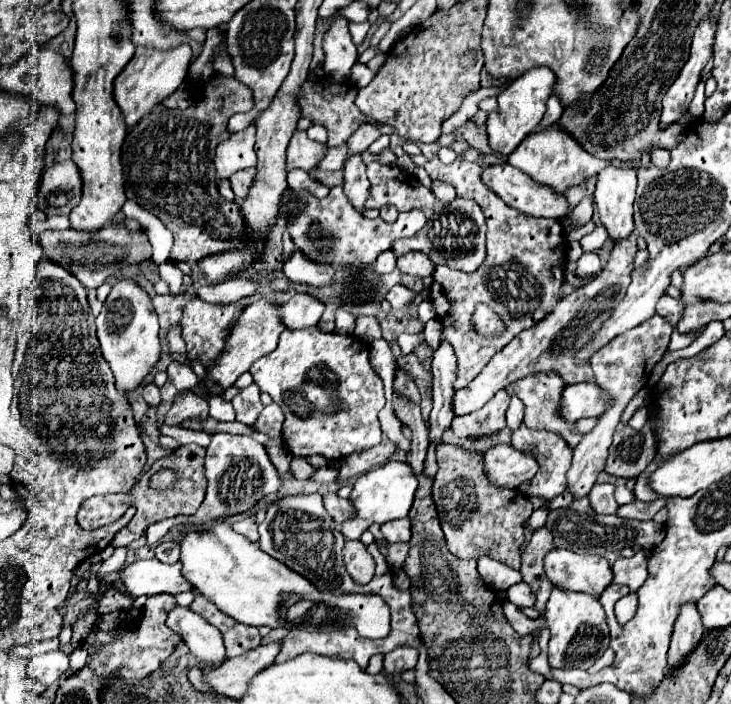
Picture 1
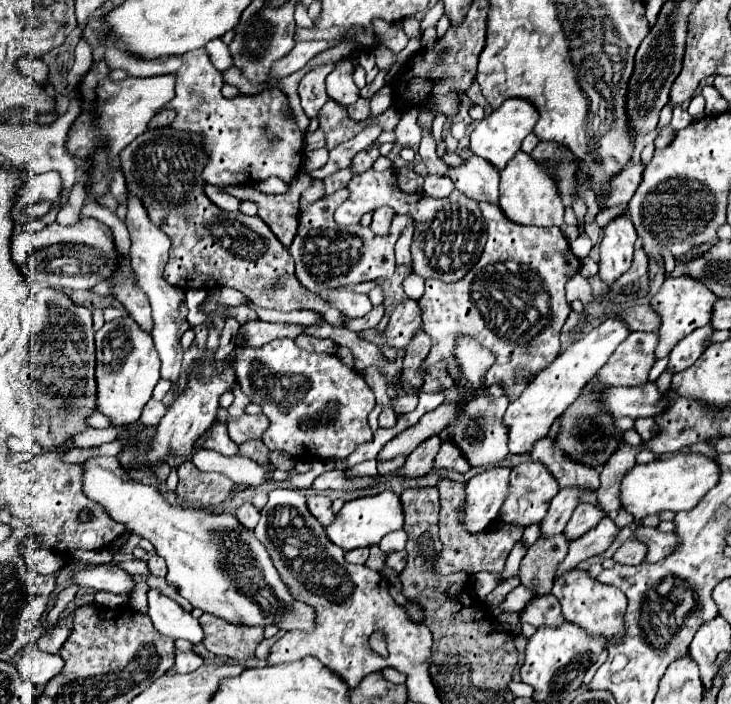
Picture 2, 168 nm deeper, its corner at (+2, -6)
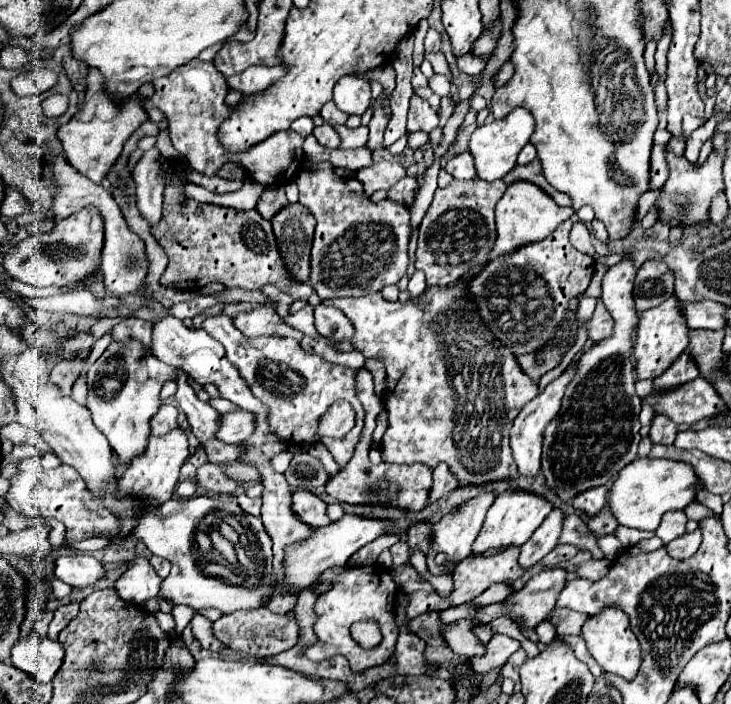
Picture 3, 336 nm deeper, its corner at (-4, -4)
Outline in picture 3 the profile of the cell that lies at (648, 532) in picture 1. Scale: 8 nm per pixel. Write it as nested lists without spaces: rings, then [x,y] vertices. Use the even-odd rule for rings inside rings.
[[[693,531],[693,533],[683,533],[681,537],[673,539],[671,543],[665,545],[667,553],[673,557],[673,559],[689,559],[697,547],[701,543],[701,531]]]

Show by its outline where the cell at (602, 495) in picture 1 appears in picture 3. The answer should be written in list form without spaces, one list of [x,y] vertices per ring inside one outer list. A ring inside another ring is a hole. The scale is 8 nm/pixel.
[[[573,513],[565,517],[563,533],[559,537],[559,543],[575,545],[577,549],[585,549],[593,555],[593,559],[603,559],[603,553],[597,549],[597,539],[591,537],[591,529],[587,529],[587,523],[581,515]]]

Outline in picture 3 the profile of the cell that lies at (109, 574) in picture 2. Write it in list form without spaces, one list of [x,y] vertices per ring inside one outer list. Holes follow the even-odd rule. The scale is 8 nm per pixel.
[[[67,555],[55,561],[55,577],[71,587],[91,587],[105,577],[101,561],[89,555]]]

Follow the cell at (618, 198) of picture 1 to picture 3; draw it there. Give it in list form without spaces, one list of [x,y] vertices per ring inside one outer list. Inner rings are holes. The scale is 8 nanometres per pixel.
[[[623,259],[607,269],[601,299],[615,319],[615,333],[613,337],[595,343],[581,357],[577,375],[565,391],[561,411],[545,431],[541,469],[547,485],[551,485],[563,501],[571,501],[583,489],[609,485],[625,465],[637,459],[637,447],[641,441],[641,425],[637,419],[641,399],[635,393],[637,377],[629,355],[633,349],[633,325],[637,321],[631,295],[635,273],[637,267],[631,259]]]

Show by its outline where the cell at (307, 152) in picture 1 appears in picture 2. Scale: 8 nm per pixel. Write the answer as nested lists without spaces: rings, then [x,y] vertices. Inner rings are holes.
[[[105,39],[105,63],[109,69],[125,69],[131,77],[175,75],[175,97],[165,109],[175,111],[173,129],[203,135],[203,149],[209,157],[201,177],[209,185],[243,185],[257,183],[269,177],[291,181],[303,165],[303,139],[297,123],[285,117],[287,97],[279,89],[267,89],[259,95],[225,98],[221,95],[223,75],[213,67],[205,49],[185,53],[185,59],[155,59],[139,61],[115,47],[115,39]],[[261,119],[261,125],[259,125]],[[271,137],[277,137],[273,143]]]

